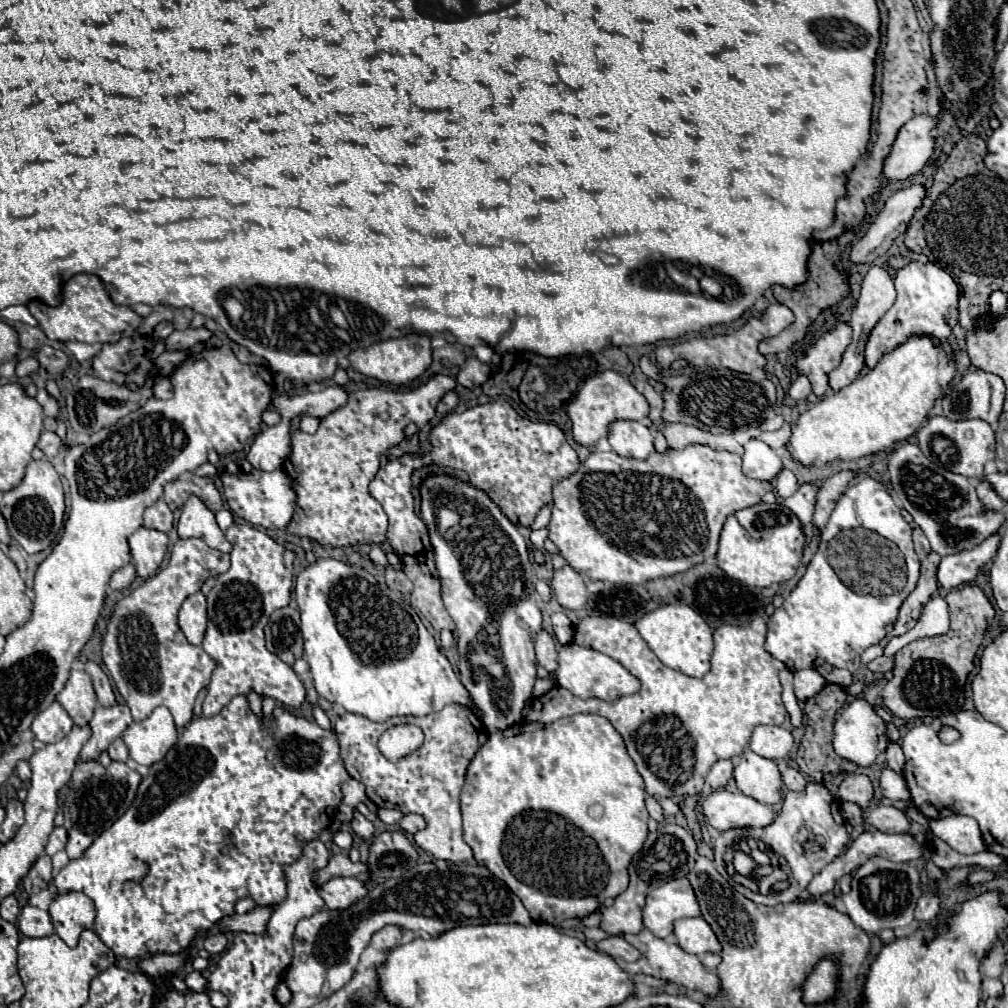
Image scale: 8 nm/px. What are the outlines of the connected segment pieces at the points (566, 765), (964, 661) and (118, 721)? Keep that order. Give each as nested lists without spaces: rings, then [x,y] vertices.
[[[574,714],[562,720],[548,724],[534,724],[534,722],[518,722],[510,726],[506,732],[494,732],[488,736],[486,744],[480,746],[474,760],[468,766],[466,782],[462,786],[460,794],[460,808],[462,808],[462,820],[464,820],[464,840],[472,848],[474,858],[478,864],[486,866],[494,876],[498,876],[506,886],[522,900],[524,908],[530,912],[534,922],[548,922],[548,924],[560,924],[566,918],[584,918],[590,912],[598,912],[606,898],[616,898],[628,888],[628,866],[634,854],[642,850],[642,844],[648,836],[648,810],[644,804],[646,790],[642,776],[638,774],[634,762],[630,760],[622,736],[616,732],[616,728],[598,714]]]
[[[976,584],[954,588],[946,594],[950,608],[950,630],[942,636],[920,638],[896,652],[894,678],[882,690],[884,706],[894,710],[902,720],[936,716],[932,710],[946,710],[946,714],[960,710],[964,702],[964,682],[974,668],[974,656],[982,644],[984,632],[994,618],[994,606],[984,590]]]
[[[116,702],[110,708],[98,706],[94,710],[94,718],[90,720],[92,726],[92,736],[84,744],[80,758],[82,760],[92,760],[98,758],[114,738],[120,738],[122,732],[132,724],[132,714],[130,708],[126,708],[124,702]]]

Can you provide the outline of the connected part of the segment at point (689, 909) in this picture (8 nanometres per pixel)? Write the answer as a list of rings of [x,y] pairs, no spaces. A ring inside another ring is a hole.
[[[688,878],[670,880],[648,892],[642,922],[654,936],[668,938],[672,934],[672,922],[688,916],[700,916],[700,908]]]

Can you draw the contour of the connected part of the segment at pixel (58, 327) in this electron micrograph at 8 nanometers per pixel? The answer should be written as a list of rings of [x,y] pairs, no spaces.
[[[76,274],[64,284],[64,300],[60,306],[52,308],[46,306],[38,300],[28,304],[30,314],[38,320],[40,328],[50,340],[60,340],[60,342],[86,342],[86,344],[116,344],[120,338],[132,336],[140,322],[142,316],[138,316],[130,306],[118,306],[110,300],[106,288],[102,286],[100,278],[94,274]]]

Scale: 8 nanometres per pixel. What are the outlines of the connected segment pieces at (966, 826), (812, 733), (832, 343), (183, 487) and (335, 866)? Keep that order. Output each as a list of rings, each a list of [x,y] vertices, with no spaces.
[[[946,816],[930,820],[930,830],[960,854],[978,854],[986,850],[986,842],[974,818]]]
[[[826,684],[814,698],[804,702],[804,714],[806,714],[806,734],[798,746],[796,752],[796,762],[800,766],[800,770],[810,776],[814,782],[820,784],[828,784],[832,782],[836,776],[840,774],[852,774],[856,772],[856,764],[842,760],[834,748],[832,748],[832,724],[834,724],[834,714],[844,706],[846,702],[846,688],[838,686],[838,684]]]
[[[838,322],[832,330],[818,336],[802,356],[796,360],[796,370],[806,376],[816,396],[824,396],[828,390],[828,372],[834,370],[850,344],[850,324]]]
[[[188,474],[188,476],[182,476],[170,484],[166,484],[164,488],[164,502],[176,510],[176,508],[182,508],[184,502],[190,498],[190,496],[198,496],[212,512],[218,512],[222,510],[222,498],[220,498],[220,492],[216,490],[214,482],[208,480],[208,478],[200,478],[196,474]]]
[[[334,854],[334,856],[330,856],[330,862],[326,864],[326,868],[322,868],[320,872],[318,872],[318,878],[316,878],[316,888],[318,886],[322,886],[324,882],[328,882],[328,880],[332,880],[332,878],[340,878],[340,876],[366,876],[368,874],[368,868],[362,864],[362,862],[358,862],[358,864],[354,864],[354,862],[350,862],[350,858],[346,856],[346,854]]]

